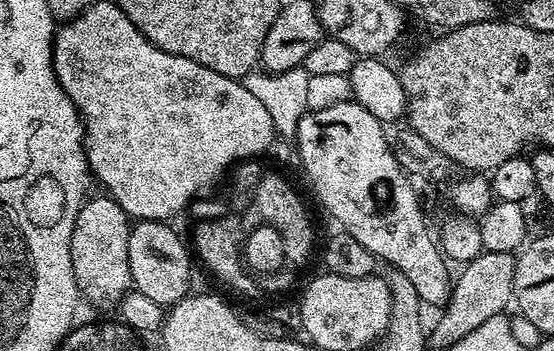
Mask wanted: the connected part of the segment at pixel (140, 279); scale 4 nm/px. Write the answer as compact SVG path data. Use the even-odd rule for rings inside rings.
M139 220L130 229L128 266L131 285L140 294L163 306L173 306L186 297L190 288L190 256L188 244L160 220Z

